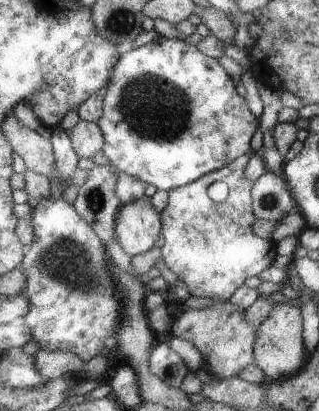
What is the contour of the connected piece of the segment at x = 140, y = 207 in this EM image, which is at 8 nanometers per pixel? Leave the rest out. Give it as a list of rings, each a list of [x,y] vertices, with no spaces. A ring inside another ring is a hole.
[[[149,198],[124,204],[116,219],[116,238],[131,258],[152,250],[162,234],[162,213]]]

